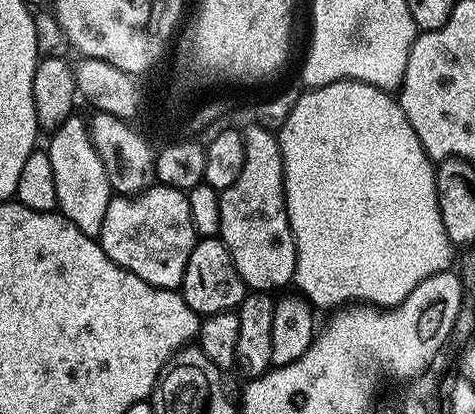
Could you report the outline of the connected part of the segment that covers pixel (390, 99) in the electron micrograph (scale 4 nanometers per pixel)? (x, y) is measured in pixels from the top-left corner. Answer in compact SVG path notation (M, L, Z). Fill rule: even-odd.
M335 82L329 86L317 86L308 88L297 97L294 108L290 112L290 116L286 116L286 124L282 124L282 128L278 132L280 140L280 151L282 152L282 164L284 165L284 199L286 200L286 208L288 209L288 219L290 220L290 228L294 236L294 244L296 245L296 276L294 286L297 286L299 293L313 307L319 306L336 306L332 308L344 308L349 304L367 304L369 307L375 308L391 308L402 304L402 300L406 300L406 296L410 296L410 292L414 292L414 288L418 288L418 284L422 284L422 280L426 280L430 276L434 276L443 270L452 270L452 253L454 247L452 241L446 236L446 227L442 224L442 212L438 212L438 196L436 195L436 166L431 158L422 148L422 144L418 140L418 136L414 132L414 128L410 128L410 120L406 120L406 112L402 112L399 101L389 91L379 90L376 86L371 86L365 82Z

